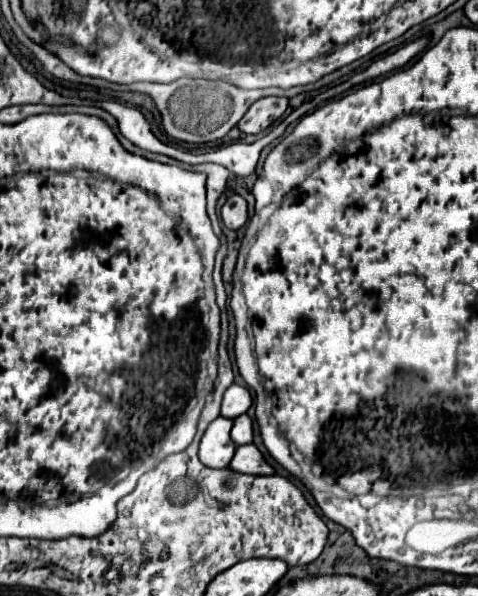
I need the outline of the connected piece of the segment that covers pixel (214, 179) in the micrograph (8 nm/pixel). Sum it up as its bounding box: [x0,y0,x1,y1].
[197,163,231,243]

